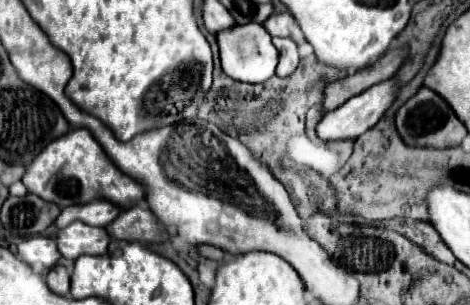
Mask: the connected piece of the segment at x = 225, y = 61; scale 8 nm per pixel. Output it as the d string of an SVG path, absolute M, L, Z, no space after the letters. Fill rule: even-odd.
M244 24L238 28L230 28L226 32L220 32L218 36L218 46L220 46L220 60L222 60L222 70L238 80L238 82L250 82L250 84L262 84L276 76L276 66L278 66L278 50L274 48L270 34L266 32L264 26L260 24Z

